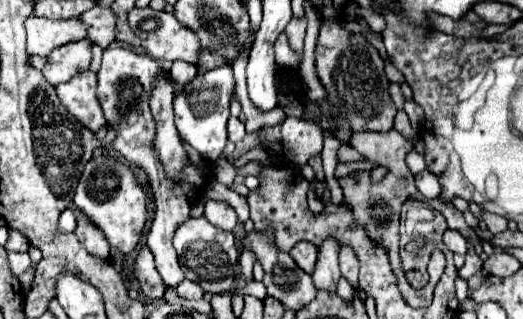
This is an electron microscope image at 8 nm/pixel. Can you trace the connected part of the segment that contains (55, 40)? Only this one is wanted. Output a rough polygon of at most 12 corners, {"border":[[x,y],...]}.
{"border":[[78,18],[26,20],[28,52],[44,58],[86,38]]}

